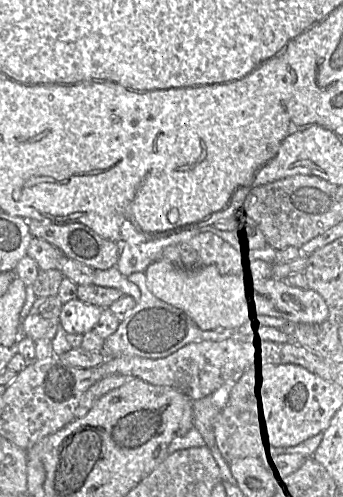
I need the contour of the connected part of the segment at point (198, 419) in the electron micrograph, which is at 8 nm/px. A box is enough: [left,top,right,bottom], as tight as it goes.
[192,380,235,449]

